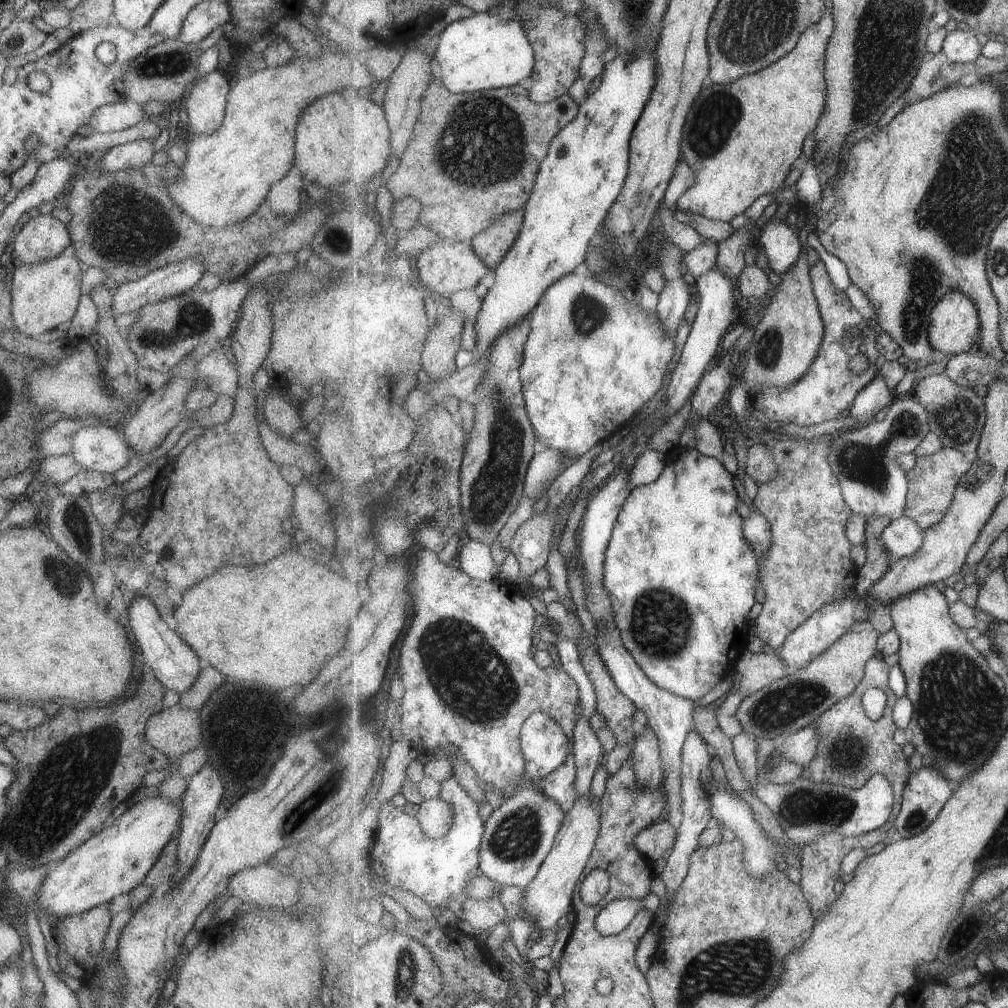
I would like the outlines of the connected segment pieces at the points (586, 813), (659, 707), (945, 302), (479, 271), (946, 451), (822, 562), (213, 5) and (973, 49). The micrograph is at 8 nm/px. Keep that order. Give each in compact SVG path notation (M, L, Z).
M591 795L580 796L566 814L557 833L552 851L545 859L538 875L524 888L523 914L531 917L539 926L554 930L557 920L573 910L573 895L578 880L596 847L602 827L602 803L596 803Z
M617 621L609 623L600 631L596 628L596 631L595 637L599 654L602 656L610 675L621 689L621 692L645 712L647 724L653 727L659 737L664 766L664 782L661 788L666 792L666 799L668 800L668 808L663 818L665 819L665 816L669 816L672 811L681 810L682 808L682 752L686 738L691 732L691 728L694 727L695 713L699 707L699 702L677 696L658 687L645 674L645 671L624 645Z
M961 290L948 292L931 311L930 342L935 349L950 354L951 357L969 352L975 343L978 343L979 330L981 330L981 322L979 322L979 310L975 306L975 301Z
M442 238L417 257L419 284L428 286L431 290L445 297L452 296L458 290L474 288L489 274L490 268L475 252L471 242L451 241Z
M943 447L931 456L916 457L915 466L907 471L909 492L903 516L911 517L921 525L923 532L940 523L948 514L961 479L971 470L973 463L956 448Z
M776 437L767 443L778 462L778 475L768 483L758 484L758 492L753 500L755 508L769 519L772 526L772 547L763 559L759 559L760 581L766 596L761 613L756 619L756 632L764 644L778 650L785 639L820 608L846 598L847 578L855 577L858 566L851 558L852 542L846 533L848 520L854 512L845 500L841 481L829 464L831 439L792 437L782 441Z
M201 1L189 10L183 19L177 39L187 43L197 44L215 27L232 20L226 4L217 1Z
M955 29L948 33L944 42L943 51L950 62L972 62L982 54L979 40L975 38L971 30L963 31Z

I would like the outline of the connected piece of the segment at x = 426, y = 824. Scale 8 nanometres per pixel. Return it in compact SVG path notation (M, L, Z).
M439 797L424 799L417 817L423 832L432 839L443 838L453 826L453 810Z

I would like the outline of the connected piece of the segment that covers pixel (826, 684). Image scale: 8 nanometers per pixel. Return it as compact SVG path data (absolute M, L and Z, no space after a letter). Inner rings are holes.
M871 626L859 632L851 630L827 652L811 661L809 666L791 671L789 675L745 697L736 714L745 732L761 739L773 739L783 734L795 734L813 724L839 700L855 692L864 679L866 664L878 652L880 636L880 632Z

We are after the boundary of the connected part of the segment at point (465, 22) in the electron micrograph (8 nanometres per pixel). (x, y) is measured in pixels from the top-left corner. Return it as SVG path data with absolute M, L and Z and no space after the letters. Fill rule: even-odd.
M492 12L476 13L470 18L454 21L439 34L435 64L442 81L452 93L467 93L512 87L529 78L536 68L536 45L517 18L505 20Z

